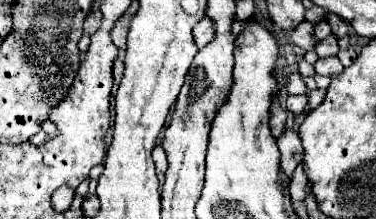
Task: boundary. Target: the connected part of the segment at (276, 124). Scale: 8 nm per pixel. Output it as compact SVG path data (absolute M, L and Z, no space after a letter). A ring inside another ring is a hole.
M274 98L272 104L272 118L270 118L270 128L274 132L274 138L278 138L284 132L284 124L286 124L286 112L282 110L278 98Z

